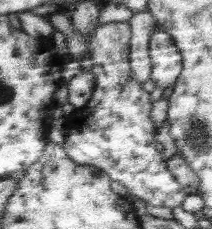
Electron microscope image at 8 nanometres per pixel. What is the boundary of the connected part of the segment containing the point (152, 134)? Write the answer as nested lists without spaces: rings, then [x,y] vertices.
[[[130,20],[101,25],[90,39],[97,87],[83,124],[69,130],[64,143],[67,152],[79,164],[102,168],[114,181],[124,184],[129,193],[147,204],[177,209],[190,192],[185,191],[170,170],[165,155],[159,151],[159,127],[151,117],[155,107],[153,95],[143,87],[143,82],[133,79],[131,50],[134,28]]]

